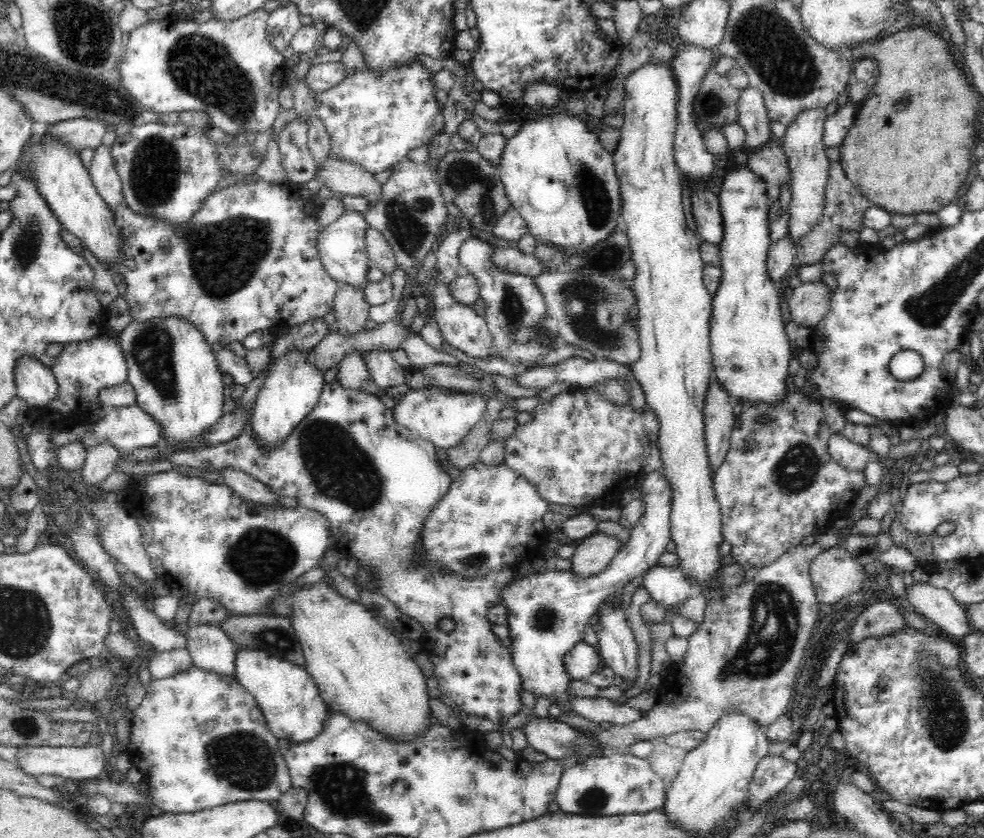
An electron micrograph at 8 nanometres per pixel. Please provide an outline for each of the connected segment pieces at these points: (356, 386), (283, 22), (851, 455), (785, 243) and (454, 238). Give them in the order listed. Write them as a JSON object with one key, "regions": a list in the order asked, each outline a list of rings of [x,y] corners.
{"regions":[[[[356,350],[349,351],[337,366],[336,382],[346,390],[357,392],[380,392],[368,371],[364,355]]],[[[292,3],[288,6],[269,8],[268,14],[266,36],[269,37],[270,45],[282,55],[286,48],[291,46],[292,37],[302,26],[301,14]]],[[[834,433],[829,439],[829,453],[834,461],[842,464],[848,471],[865,472],[872,452],[864,445],[848,440],[842,433]]],[[[788,235],[772,243],[766,250],[766,275],[776,285],[778,291],[781,288],[782,278],[786,277],[792,262],[796,260],[795,253],[794,245]]],[[[465,224],[455,227],[444,241],[436,245],[435,256],[436,262],[436,281],[438,284],[446,284],[448,286],[461,271],[463,271],[459,263],[459,248],[462,243],[472,236],[472,228],[466,227]]]]}

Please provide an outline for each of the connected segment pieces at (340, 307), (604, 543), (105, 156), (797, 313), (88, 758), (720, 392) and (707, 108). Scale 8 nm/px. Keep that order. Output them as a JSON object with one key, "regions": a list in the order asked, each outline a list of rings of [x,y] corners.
{"regions":[[[[352,285],[338,286],[333,300],[336,333],[352,338],[357,332],[364,331],[363,326],[369,319],[369,308],[370,305],[360,289]]],[[[594,532],[576,543],[570,569],[578,579],[596,576],[606,570],[619,549],[620,542],[614,536]]],[[[96,148],[89,168],[89,175],[98,195],[102,197],[108,208],[114,212],[124,201],[122,200],[122,183],[112,161],[111,150]]],[[[803,283],[794,287],[787,298],[791,320],[806,333],[830,310],[832,291],[821,283]]],[[[90,743],[84,747],[25,747],[16,754],[16,765],[34,778],[47,774],[48,776],[59,776],[64,780],[88,780],[96,778],[102,772],[106,762],[102,749],[92,746]]],[[[711,376],[703,409],[703,421],[705,422],[706,455],[708,455],[713,482],[717,468],[725,460],[731,445],[731,432],[735,424],[735,418],[732,415],[733,406],[734,399],[731,399],[731,396],[719,386],[717,378]]],[[[711,67],[694,98],[694,116],[718,129],[736,123],[740,94],[739,88],[730,86],[726,75],[718,75]]]]}

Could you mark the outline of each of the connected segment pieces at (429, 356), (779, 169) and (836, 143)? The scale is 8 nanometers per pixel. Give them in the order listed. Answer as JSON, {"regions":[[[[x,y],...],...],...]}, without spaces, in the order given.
{"regions":[[[[419,335],[410,336],[402,344],[402,349],[406,351],[410,359],[411,367],[424,369],[432,364],[444,364],[447,366],[457,366],[459,360],[452,358],[441,349],[432,348]]],[[[774,139],[764,148],[759,148],[757,152],[750,152],[748,160],[750,171],[770,184],[790,183],[790,167],[786,163],[782,146],[781,141]]],[[[846,103],[846,105],[837,110],[835,114],[829,116],[824,123],[822,130],[822,143],[824,149],[833,147],[840,147],[841,143],[846,137],[846,132],[854,122],[856,110],[858,110],[860,103]]]]}

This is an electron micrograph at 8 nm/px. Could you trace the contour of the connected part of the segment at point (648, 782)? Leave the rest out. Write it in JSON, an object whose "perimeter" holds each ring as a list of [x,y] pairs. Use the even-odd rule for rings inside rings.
{"perimeter":[[[626,751],[590,757],[562,773],[555,801],[559,810],[578,816],[628,816],[628,813],[647,813],[660,809],[665,800],[665,784],[653,771],[647,759]]]}

